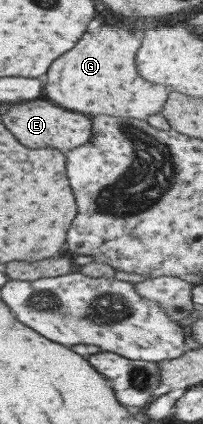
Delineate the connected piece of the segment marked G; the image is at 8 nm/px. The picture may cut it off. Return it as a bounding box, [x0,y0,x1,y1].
[42,25,168,120]

